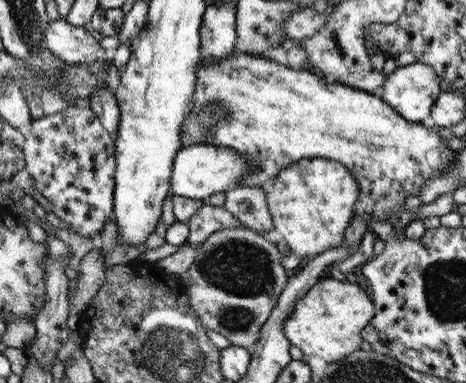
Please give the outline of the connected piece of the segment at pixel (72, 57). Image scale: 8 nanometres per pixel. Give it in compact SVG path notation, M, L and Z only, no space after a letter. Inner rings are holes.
M63 18L48 23L41 42L45 50L49 50L66 64L91 64L109 59L84 26L67 24Z

